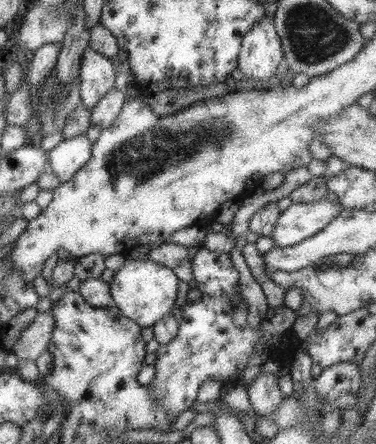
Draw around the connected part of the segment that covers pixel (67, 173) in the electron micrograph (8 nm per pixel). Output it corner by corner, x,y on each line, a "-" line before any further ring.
85,133
62,140
48,154
48,169
56,173
59,183
66,183
90,159
92,142

